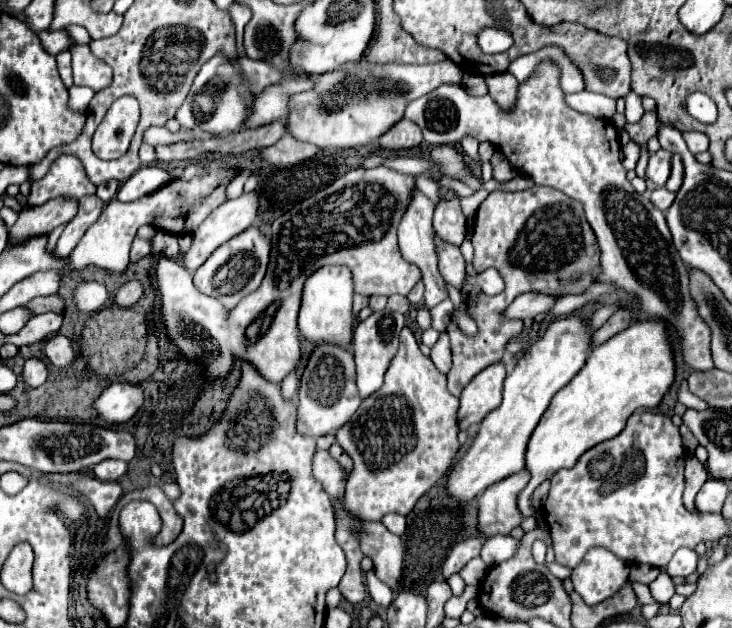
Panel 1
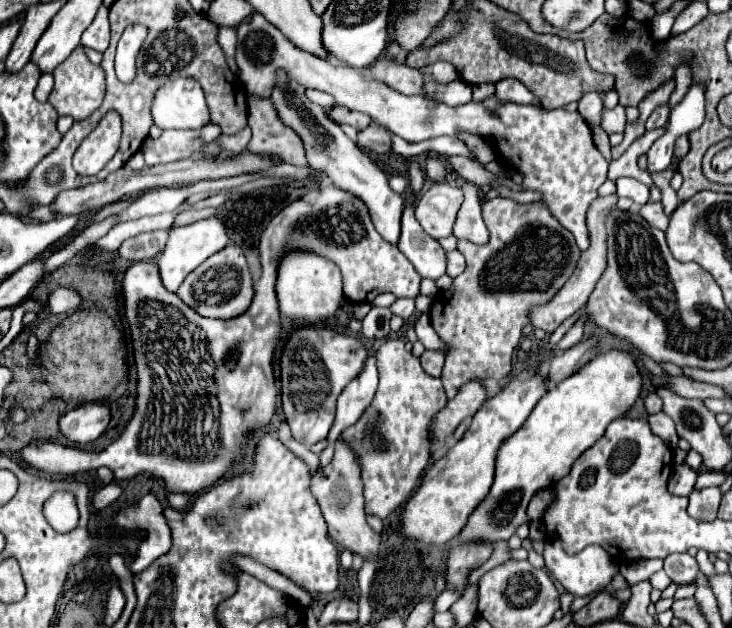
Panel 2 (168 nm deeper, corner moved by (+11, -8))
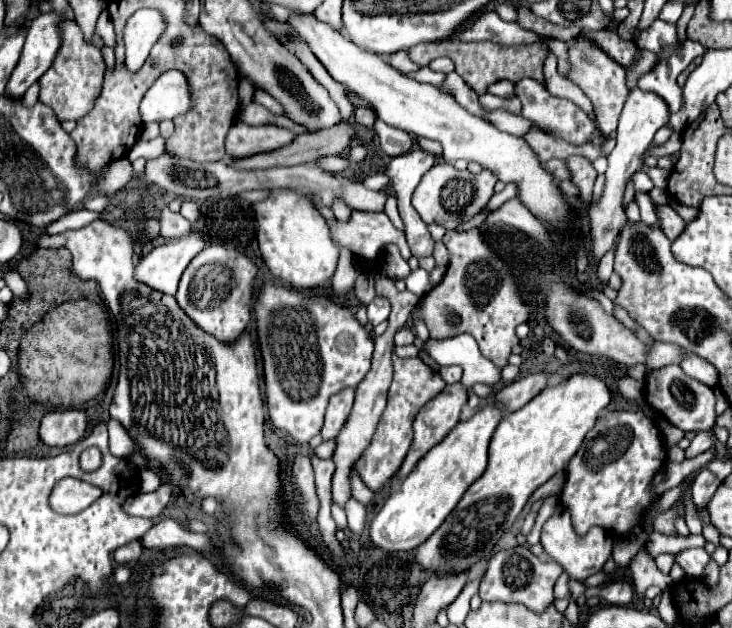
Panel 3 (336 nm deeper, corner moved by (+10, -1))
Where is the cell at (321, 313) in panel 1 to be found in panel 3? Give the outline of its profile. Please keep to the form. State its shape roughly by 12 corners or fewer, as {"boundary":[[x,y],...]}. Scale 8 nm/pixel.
{"boundary":[[282,189],[252,207],[276,281],[316,289],[338,245],[304,195]]}

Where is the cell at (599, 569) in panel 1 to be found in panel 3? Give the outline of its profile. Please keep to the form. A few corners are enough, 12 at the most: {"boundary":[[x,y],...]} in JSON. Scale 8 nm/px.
{"boundary":[[566,511],[542,527],[542,547],[570,579],[602,571],[612,537],[578,537]]}

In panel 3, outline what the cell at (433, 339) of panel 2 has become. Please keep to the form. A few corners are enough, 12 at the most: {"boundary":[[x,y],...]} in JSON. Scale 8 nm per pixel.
{"boundary":[[468,333],[428,337],[440,365],[460,365],[462,383],[500,383],[500,369]]}

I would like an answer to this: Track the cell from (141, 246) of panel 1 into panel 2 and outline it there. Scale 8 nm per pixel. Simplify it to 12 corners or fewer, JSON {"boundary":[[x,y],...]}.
{"boundary":[[169,230],[137,234],[121,244],[129,262],[153,260]]}

